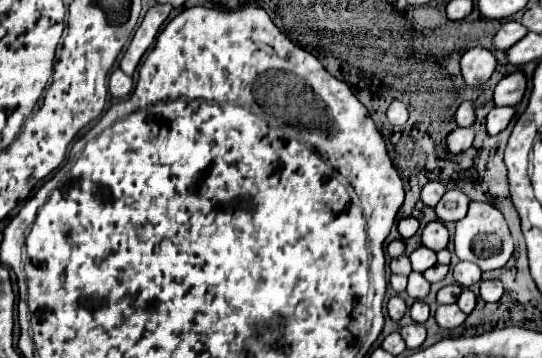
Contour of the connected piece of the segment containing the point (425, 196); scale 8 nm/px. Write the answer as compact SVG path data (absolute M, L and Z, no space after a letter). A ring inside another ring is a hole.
M431 181L431 183L427 183L427 185L423 187L423 191L421 191L421 201L423 201L425 205L429 205L429 207L435 207L435 205L441 201L443 195L445 195L445 185L439 183L439 181Z

